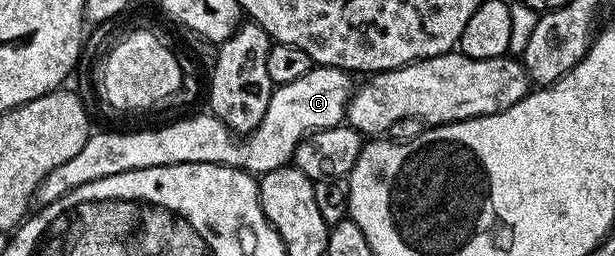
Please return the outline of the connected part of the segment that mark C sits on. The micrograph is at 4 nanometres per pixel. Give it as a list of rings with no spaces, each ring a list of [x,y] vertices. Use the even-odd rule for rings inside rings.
[[[314,66],[303,78],[287,82],[287,86],[274,87],[267,102],[267,114],[263,122],[245,135],[237,135],[218,116],[189,116],[162,128],[145,128],[142,132],[97,132],[87,138],[83,150],[75,158],[55,166],[43,182],[39,182],[35,197],[44,206],[63,198],[71,190],[111,174],[123,174],[127,170],[139,170],[168,164],[226,164],[229,168],[241,168],[250,174],[264,174],[276,168],[286,167],[292,161],[293,152],[301,139],[311,132],[334,128],[345,120],[345,108],[355,91],[355,83],[344,68]]]

